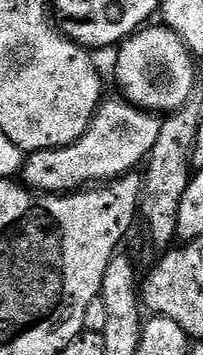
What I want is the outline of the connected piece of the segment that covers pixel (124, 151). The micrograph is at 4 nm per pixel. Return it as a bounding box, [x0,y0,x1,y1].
[22,97,161,193]

